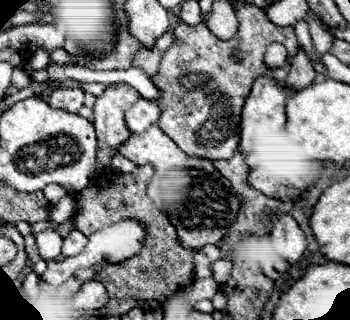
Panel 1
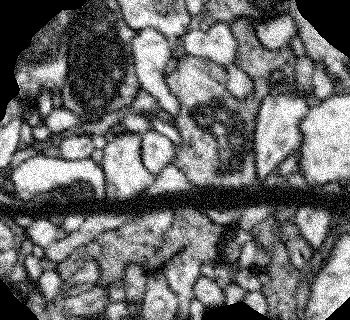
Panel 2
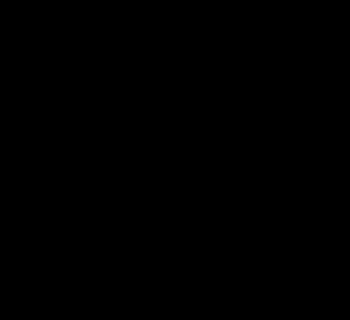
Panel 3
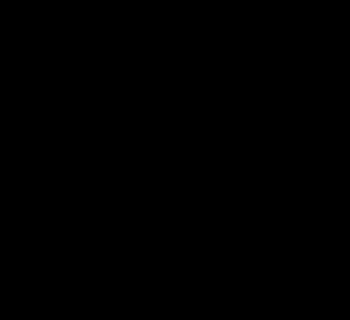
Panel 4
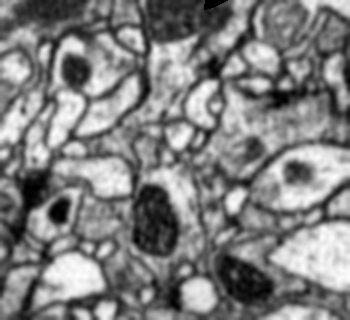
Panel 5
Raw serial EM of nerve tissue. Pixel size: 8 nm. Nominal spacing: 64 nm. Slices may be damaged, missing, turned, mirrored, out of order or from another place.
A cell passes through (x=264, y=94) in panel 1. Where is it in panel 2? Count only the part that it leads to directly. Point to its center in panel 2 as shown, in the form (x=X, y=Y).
(x=277, y=137)

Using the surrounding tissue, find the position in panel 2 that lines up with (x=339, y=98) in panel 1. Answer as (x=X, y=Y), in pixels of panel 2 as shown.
(x=346, y=109)

